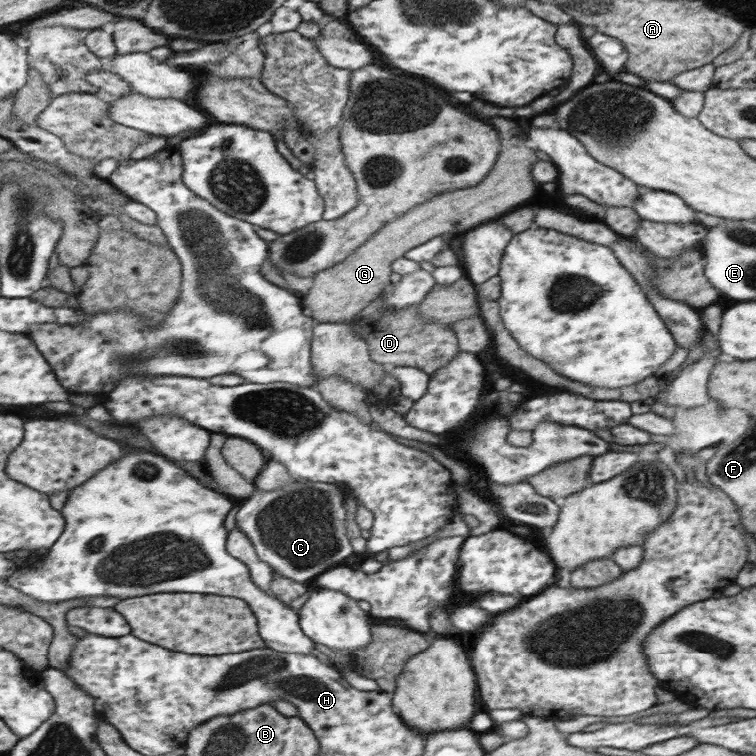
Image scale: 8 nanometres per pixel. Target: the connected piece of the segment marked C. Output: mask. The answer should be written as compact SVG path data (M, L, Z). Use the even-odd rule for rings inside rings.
M288 481L283 484L283 486L279 486L279 488L275 488L275 490L269 490L269 492L254 489L253 492L251 492L251 496L248 496L241 502L241 506L236 514L236 527L230 531L229 544L227 544L227 548L231 548L231 556L238 557L240 561L243 561L243 564L247 565L249 578L251 578L251 582L255 584L255 587L263 592L268 592L269 595L273 595L273 597L277 601L281 601L283 605L289 605L292 600L295 600L308 591L308 586L305 584L307 580L311 580L311 578L317 576L317 574L322 574L322 572L325 572L325 570L331 568L331 566L339 565L339 562L341 562L343 558L351 556L351 546L349 546L349 540L345 538L345 528L343 528L345 508L343 508L343 494L341 494L339 486L337 484L304 482L305 484L299 481Z

